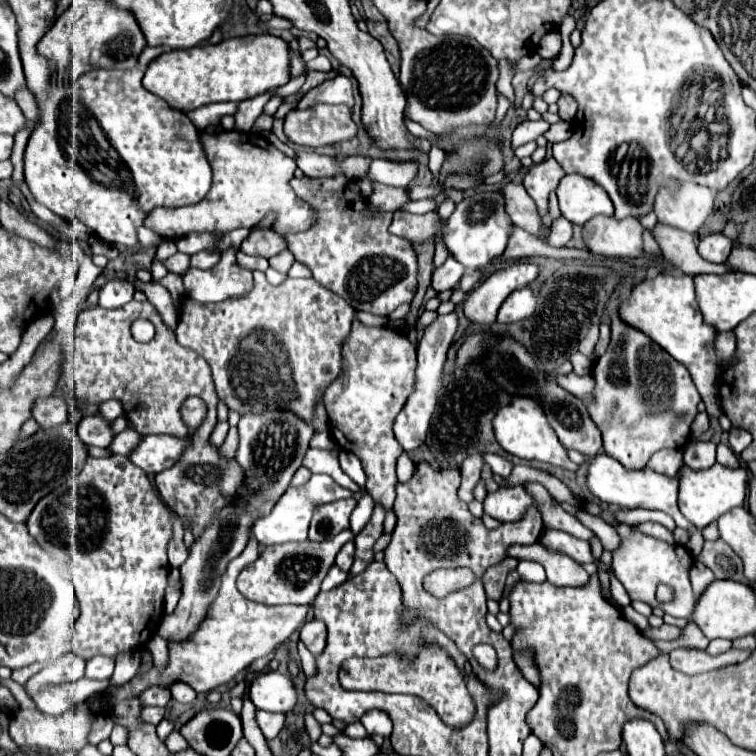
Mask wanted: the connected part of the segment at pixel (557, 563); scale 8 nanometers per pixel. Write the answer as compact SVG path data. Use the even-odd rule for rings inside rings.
M540 543L536 545L512 545L508 549L508 557L516 557L518 561L528 559L536 561L546 569L548 581L552 585L562 587L582 587L590 581L590 575L582 569L582 565L574 563L570 557L562 553L554 553L544 549Z

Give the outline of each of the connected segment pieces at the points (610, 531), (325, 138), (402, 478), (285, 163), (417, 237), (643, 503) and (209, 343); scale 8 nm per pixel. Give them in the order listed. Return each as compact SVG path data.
M580 509L580 511L578 511L578 519L580 519L586 527L590 527L590 529L594 531L594 535L602 541L604 549L608 549L610 553L614 553L614 551L620 547L620 537L618 537L616 529L614 529L612 525L604 523L604 519L594 517L594 515L586 513L584 509Z
M316 105L308 111L290 111L284 119L286 137L302 147L324 147L356 135L356 123L344 105Z
M402 453L400 457L398 457L398 467L396 467L396 471L398 471L398 481L400 483L406 483L410 477L412 477L412 473L414 473L414 463L412 463L412 459L408 457L408 453Z
M222 131L222 133L216 133L216 135L200 133L200 139L202 139L202 145L206 149L206 157L210 161L212 173L214 173L214 187L208 191L204 201L200 201L196 205L178 207L178 209L154 209L148 215L148 221L144 223L148 229L162 235L164 239L180 239L180 237L184 237L192 231L228 233L228 231L234 231L234 229L240 229L240 227L252 229L254 225L258 225L264 219L264 215L268 211L274 211L278 215L272 229L274 231L280 229L280 233L296 233L296 231L304 231L312 225L312 221L314 221L312 207L308 203L300 201L292 193L292 187L288 185L288 181L294 177L296 163L290 157L286 157L284 153L280 153L276 147L272 147L264 137L262 137L262 145L260 145L258 135L240 133L240 131Z
M396 211L388 231L392 235L402 235L408 241L422 243L426 239L432 239L440 231L440 219L434 213L410 215L410 213Z
M598 453L594 457L588 457L586 461L588 471L586 471L586 487L590 489L590 493L600 499L602 503L610 503L616 505L620 509L660 509L664 513L668 513L678 527L684 527L690 531L690 541L688 541L688 551L698 557L702 551L702 535L700 531L680 513L678 509L678 481L674 477L666 477L660 475L652 469L644 469L644 471L628 471L624 469L616 459L612 459L606 453Z
M254 271L254 285L256 289L244 297L244 299L230 299L230 301L222 301L222 303L200 303L200 301L192 301L190 297L182 297L180 299L180 311L178 311L178 327L176 327L176 341L182 347L190 347L192 351L196 351L200 357L206 359L206 363L212 369L212 377L214 377L214 385L216 385L216 393L218 399L230 409L236 411L238 415L246 415L246 413L264 413L264 411L274 411L274 409L284 409L294 413L296 417L300 417L304 423L312 423L314 413L318 403L322 401L324 391L342 375L342 347L350 335L350 327L354 321L354 309L336 293L332 293L330 289L326 289L324 285L320 285L316 279L286 279L286 283L274 287L266 281L266 275L262 271Z

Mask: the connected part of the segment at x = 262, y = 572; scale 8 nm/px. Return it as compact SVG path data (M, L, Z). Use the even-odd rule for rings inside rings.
M344 531L334 539L322 543L302 541L302 543L282 543L282 545L262 547L258 559L238 575L238 583L236 583L238 591L246 599L252 599L256 603L266 603L266 605L312 603L320 591L320 583L324 581L326 573L334 565L336 553L350 539L354 539L352 533Z

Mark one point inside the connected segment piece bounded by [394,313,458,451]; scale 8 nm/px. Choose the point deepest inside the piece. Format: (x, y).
(411, 426)

